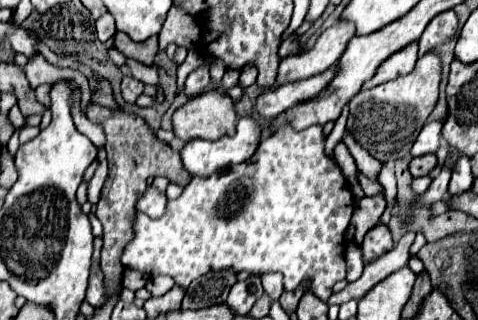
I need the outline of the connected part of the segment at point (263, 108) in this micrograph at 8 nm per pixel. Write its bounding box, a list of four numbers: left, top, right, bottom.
[258,67,336,117]

